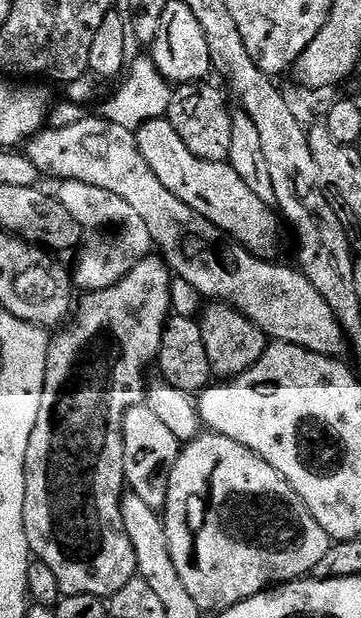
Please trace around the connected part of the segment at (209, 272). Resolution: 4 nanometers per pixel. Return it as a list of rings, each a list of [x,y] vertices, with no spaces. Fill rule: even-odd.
[[[84,115],[80,121],[73,123],[73,127],[61,127],[60,129],[53,129],[44,127],[26,142],[25,152],[27,158],[33,163],[33,167],[37,167],[37,171],[44,178],[56,177],[56,182],[62,183],[64,181],[80,181],[89,187],[101,187],[101,191],[113,191],[113,195],[117,195],[121,199],[125,199],[125,203],[129,203],[129,207],[133,207],[133,211],[137,211],[137,215],[141,217],[141,223],[145,223],[145,227],[149,231],[154,248],[158,250],[164,261],[167,263],[168,269],[176,278],[184,280],[185,283],[191,284],[197,289],[203,299],[218,299],[223,303],[230,303],[239,310],[240,313],[245,314],[261,332],[267,334],[272,342],[282,343],[285,345],[296,345],[302,349],[313,351],[317,355],[325,355],[326,357],[334,357],[336,359],[342,358],[345,353],[345,336],[341,323],[337,321],[337,315],[333,315],[333,311],[329,311],[329,303],[325,303],[325,299],[321,299],[321,295],[317,295],[317,287],[313,287],[313,283],[309,283],[309,279],[298,268],[292,267],[290,269],[287,265],[271,265],[270,260],[257,257],[242,245],[231,240],[226,233],[222,233],[219,228],[213,223],[206,221],[201,215],[197,215],[185,203],[181,203],[181,199],[177,199],[177,195],[173,195],[173,191],[169,191],[169,187],[165,187],[165,183],[161,183],[161,179],[157,179],[157,175],[153,175],[153,167],[149,167],[149,163],[145,163],[145,155],[141,155],[139,144],[135,138],[135,133],[125,127],[117,127],[117,123],[112,121],[104,121],[102,116]]]

